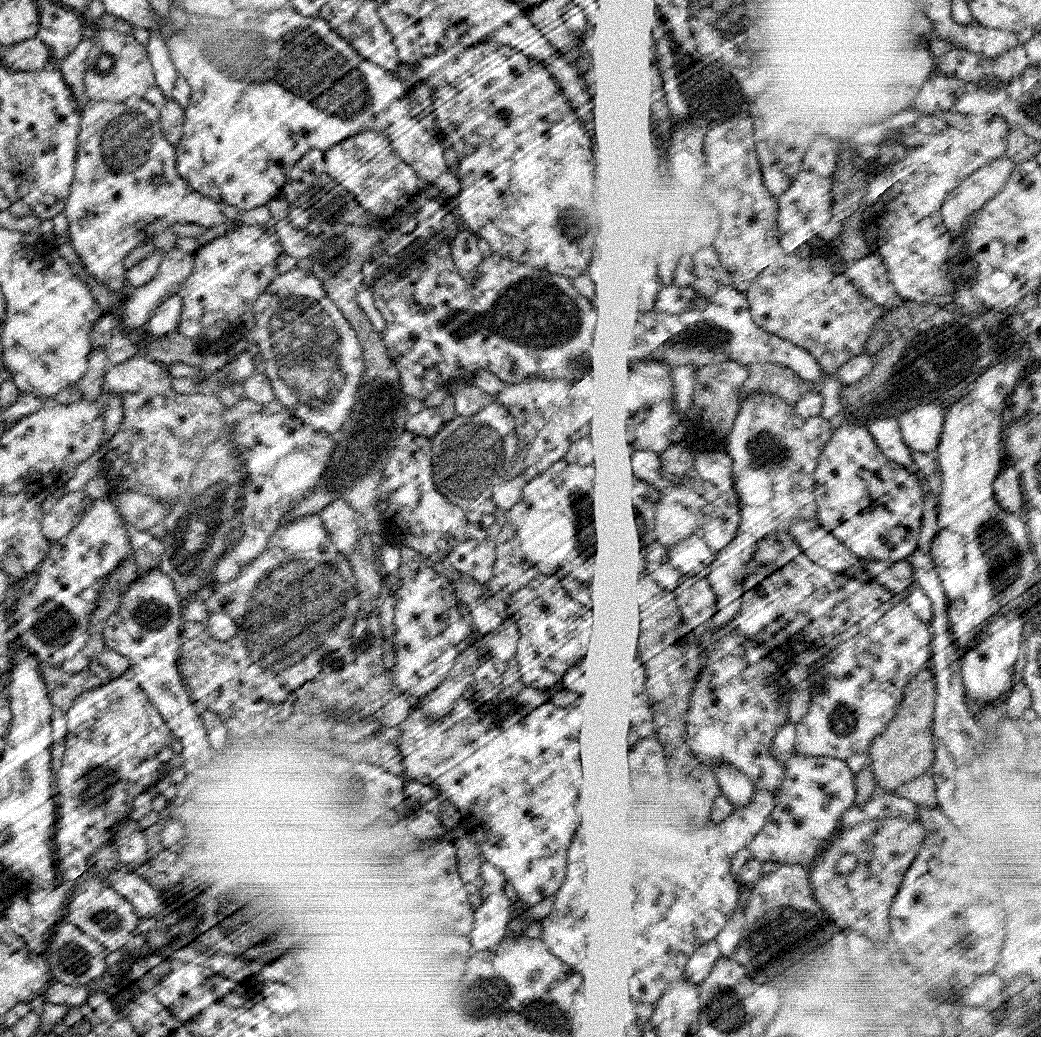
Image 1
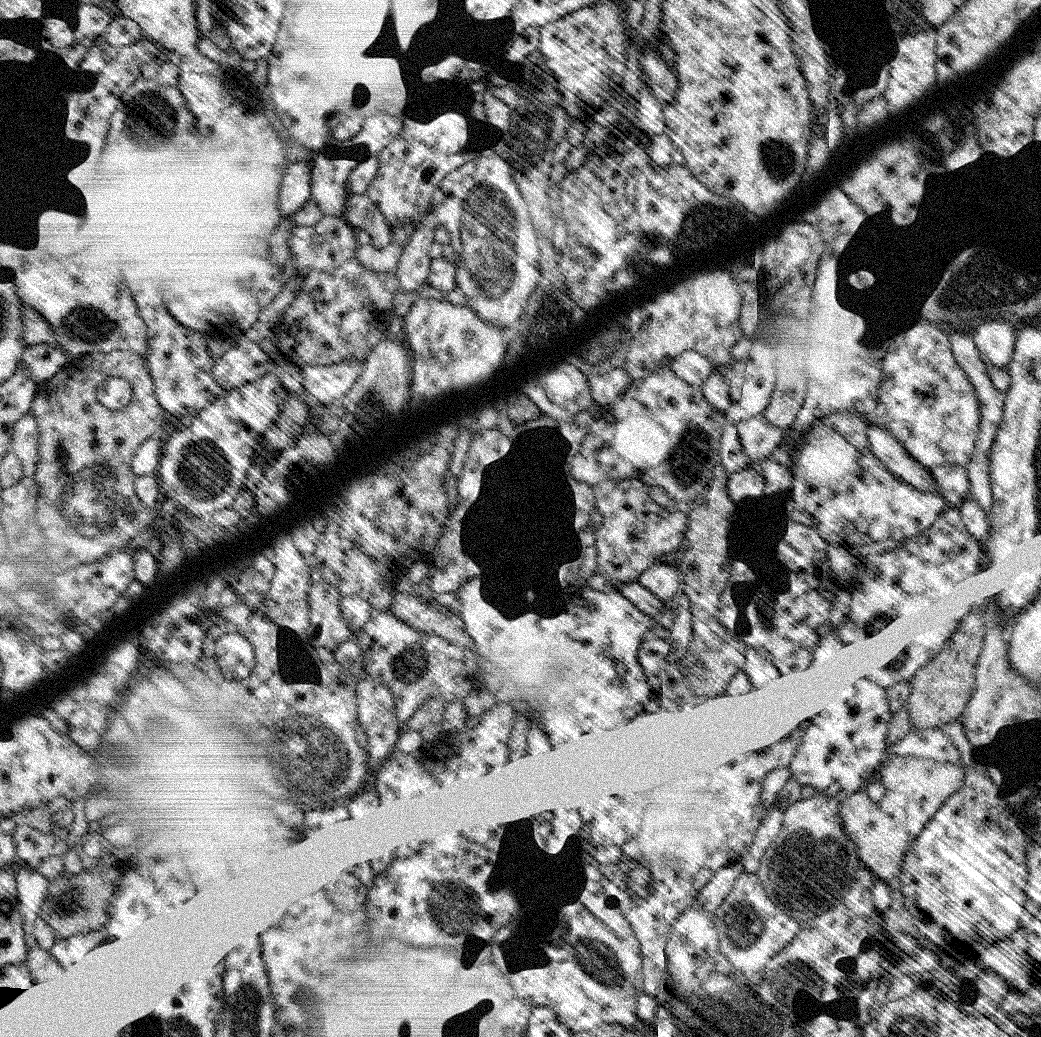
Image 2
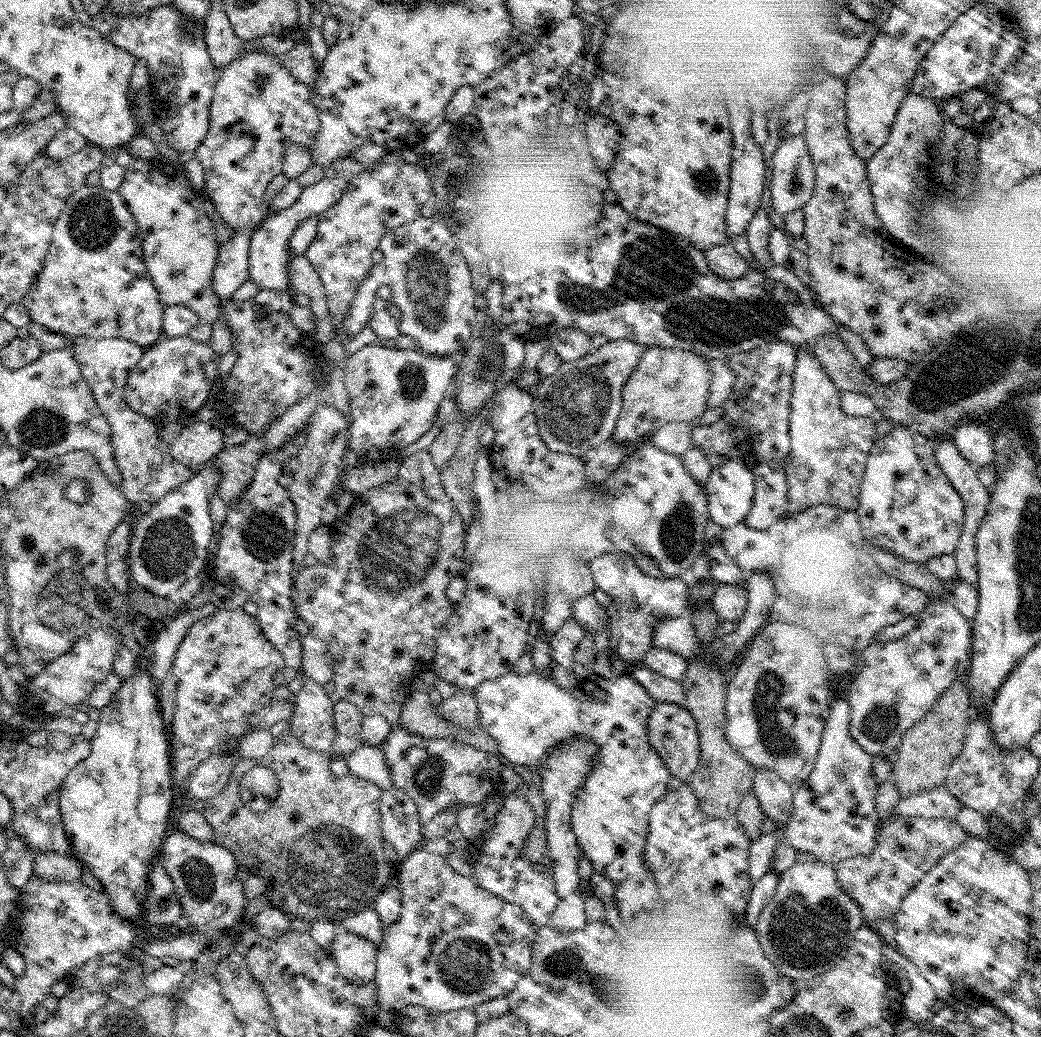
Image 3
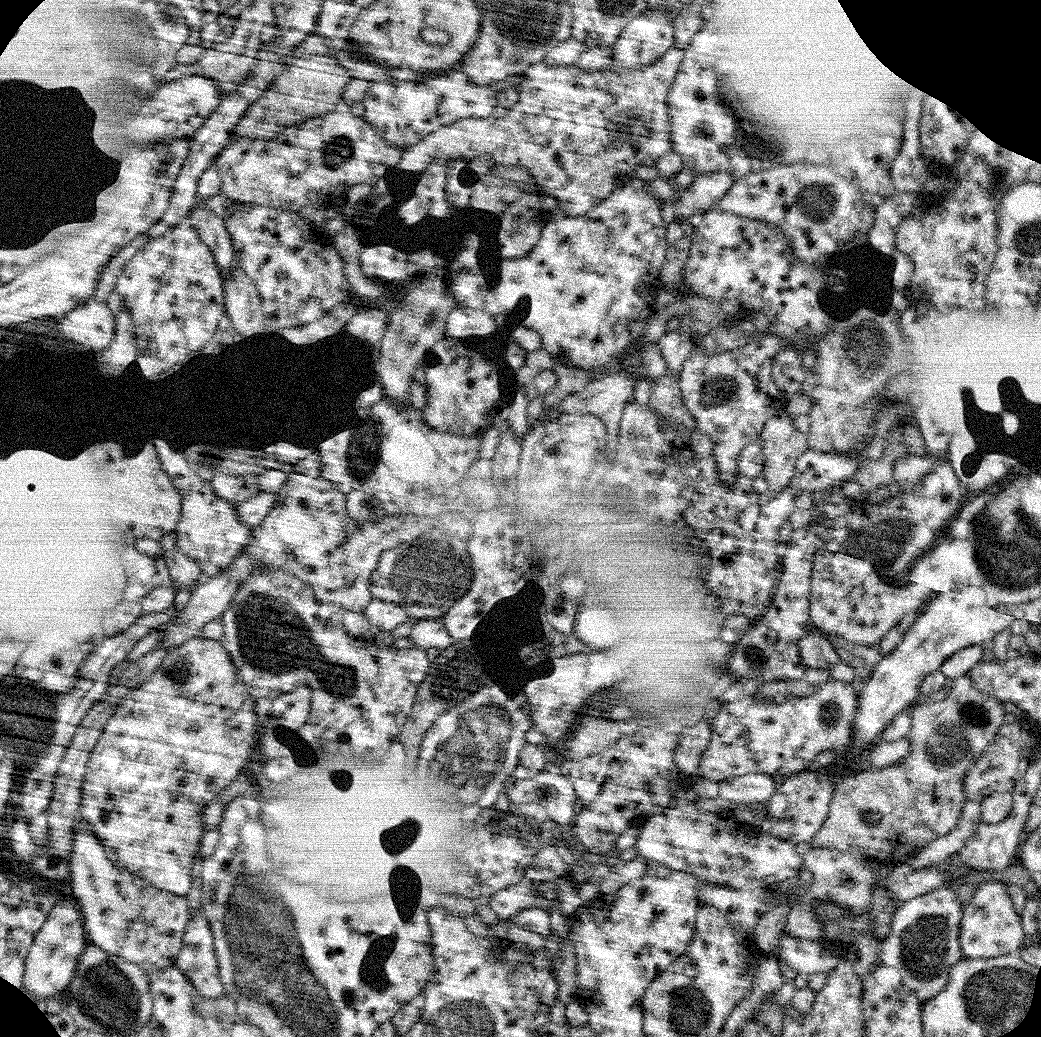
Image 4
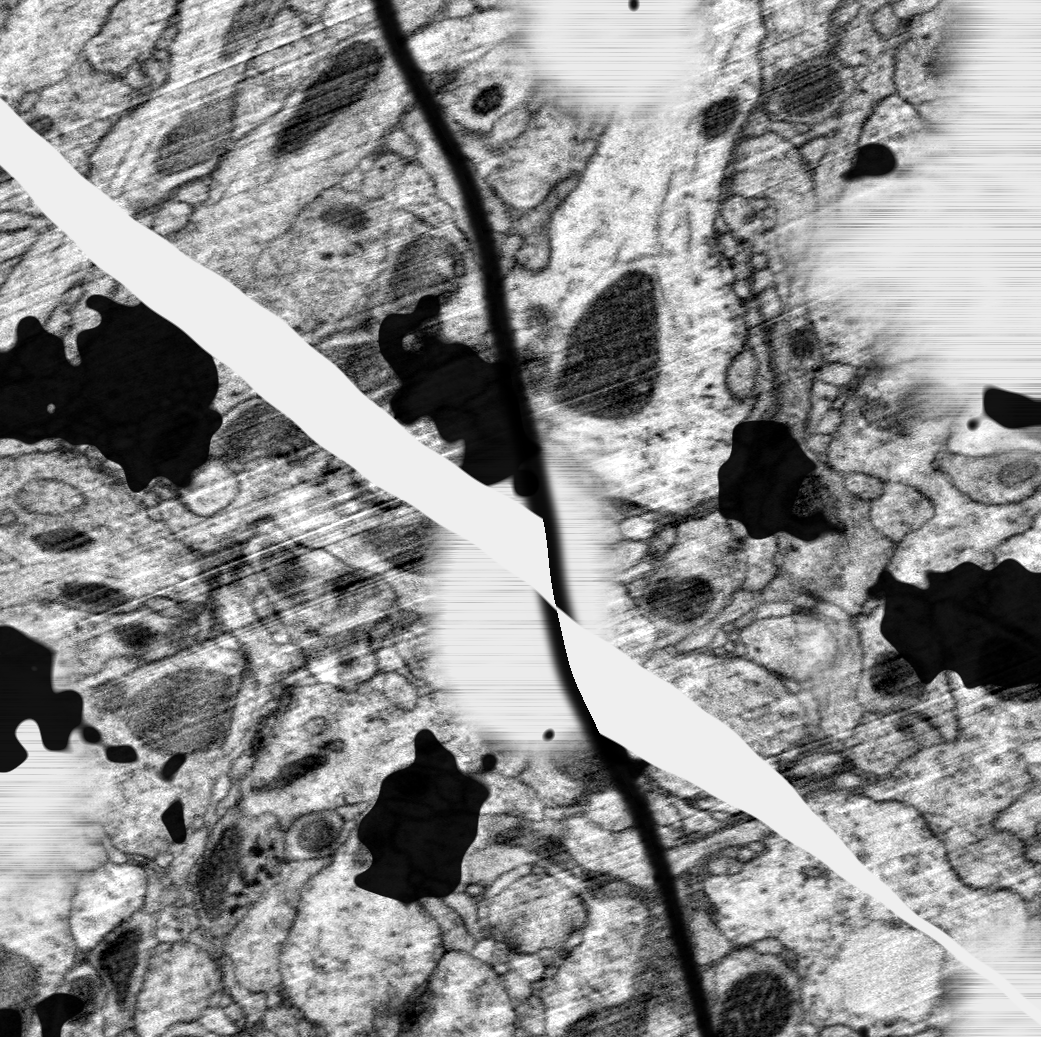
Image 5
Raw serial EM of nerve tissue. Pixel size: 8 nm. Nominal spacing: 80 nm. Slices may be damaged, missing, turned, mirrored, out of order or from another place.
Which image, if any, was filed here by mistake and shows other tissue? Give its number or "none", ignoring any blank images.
5

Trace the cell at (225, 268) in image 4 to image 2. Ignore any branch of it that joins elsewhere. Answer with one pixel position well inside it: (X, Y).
(954, 482)

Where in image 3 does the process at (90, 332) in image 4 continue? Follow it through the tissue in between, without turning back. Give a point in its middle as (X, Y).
(976, 445)

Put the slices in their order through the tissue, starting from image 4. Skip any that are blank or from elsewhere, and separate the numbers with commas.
4, 1, 2, 3

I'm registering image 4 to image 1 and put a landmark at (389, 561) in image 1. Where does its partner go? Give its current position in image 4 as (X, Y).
(552, 551)

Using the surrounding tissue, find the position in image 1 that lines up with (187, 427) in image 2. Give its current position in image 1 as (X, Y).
(31, 588)

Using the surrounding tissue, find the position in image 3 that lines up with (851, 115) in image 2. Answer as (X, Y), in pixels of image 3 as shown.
(768, 168)

